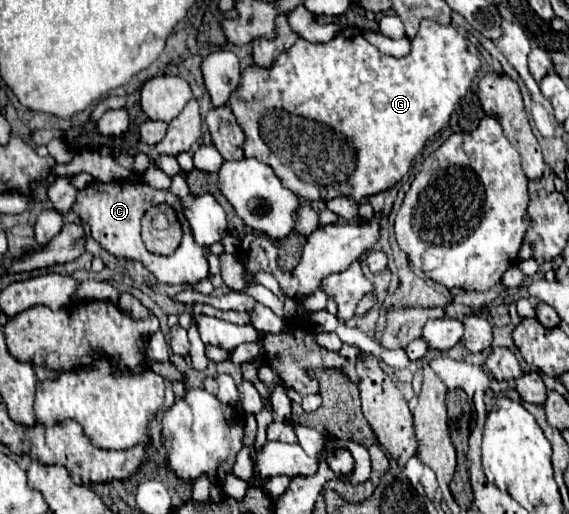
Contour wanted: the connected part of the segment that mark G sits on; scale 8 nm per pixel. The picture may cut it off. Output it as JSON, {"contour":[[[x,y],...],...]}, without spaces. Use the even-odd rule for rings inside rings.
{"contour":[[[422,20],[416,38],[412,40],[412,50],[404,58],[392,58],[392,56],[380,54],[380,50],[376,46],[372,46],[370,42],[366,42],[362,38],[358,28],[346,28],[334,40],[330,40],[326,44],[312,44],[312,42],[300,38],[288,52],[280,54],[276,58],[276,62],[272,64],[272,68],[268,68],[268,70],[262,70],[256,66],[244,70],[238,90],[230,96],[230,108],[246,134],[244,154],[248,158],[260,158],[260,162],[268,162],[268,166],[272,166],[272,170],[276,170],[276,176],[280,178],[280,182],[284,182],[284,186],[288,186],[288,190],[292,190],[294,194],[298,194],[300,198],[306,198],[306,200],[330,200],[336,196],[352,196],[356,202],[360,202],[362,198],[390,190],[396,182],[402,180],[402,176],[410,170],[416,154],[422,150],[426,140],[432,138],[440,128],[444,128],[448,124],[450,114],[458,106],[460,98],[468,92],[468,88],[474,80],[474,74],[478,70],[480,70],[478,56],[474,56],[470,52],[466,38],[460,36],[454,26],[440,26],[432,20]]]}

